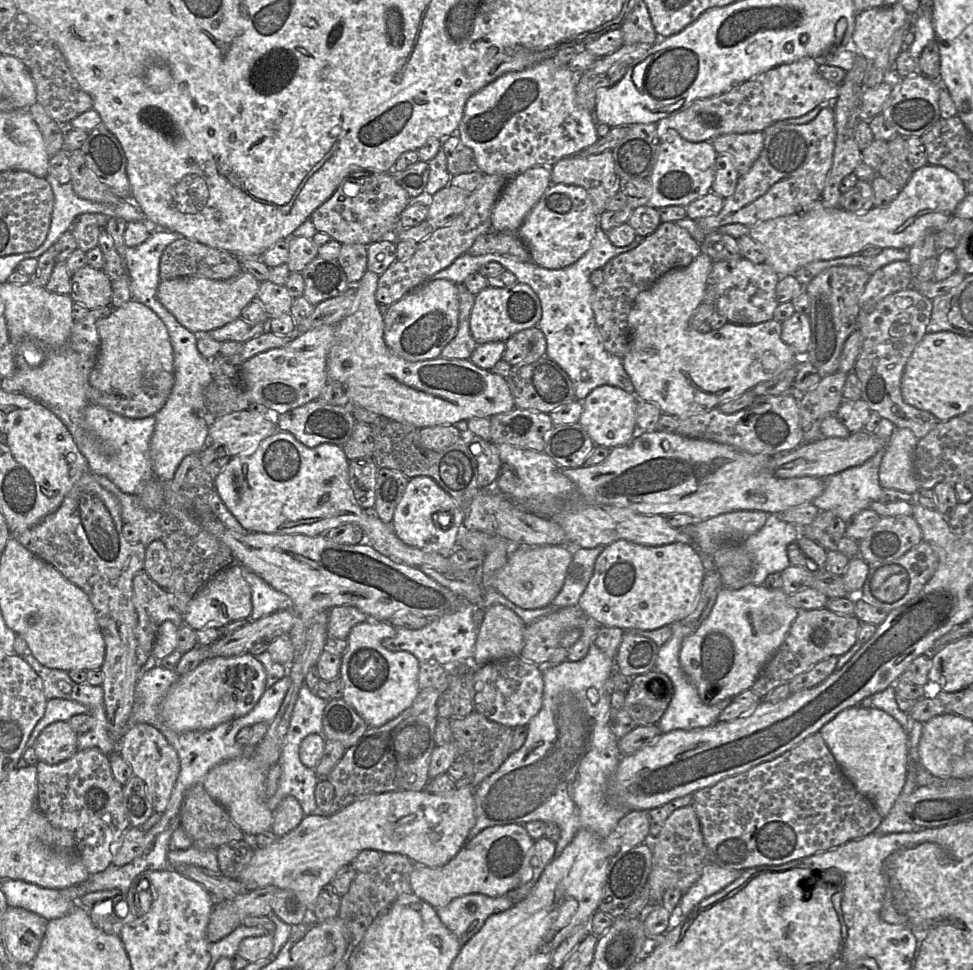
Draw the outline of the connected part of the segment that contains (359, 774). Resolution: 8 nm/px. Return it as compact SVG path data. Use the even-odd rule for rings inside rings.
M437 688L420 690L411 707L380 727L369 727L360 740L346 749L326 777L334 786L335 795L329 808L320 814L333 815L366 795L425 790L430 780L431 755L436 747L437 700L443 692Z

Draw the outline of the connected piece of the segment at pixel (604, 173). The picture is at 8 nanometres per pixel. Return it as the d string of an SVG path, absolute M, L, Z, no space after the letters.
M611 150L587 156L575 154L561 159L551 168L551 182L583 187L599 217L606 211L607 201L624 185L616 172Z

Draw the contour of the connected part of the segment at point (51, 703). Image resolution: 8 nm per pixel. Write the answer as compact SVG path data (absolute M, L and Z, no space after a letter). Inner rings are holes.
M57 698L48 700L45 713L33 729L26 748L32 747L40 733L50 724L57 721L68 722L75 715L87 713L88 708L79 702Z

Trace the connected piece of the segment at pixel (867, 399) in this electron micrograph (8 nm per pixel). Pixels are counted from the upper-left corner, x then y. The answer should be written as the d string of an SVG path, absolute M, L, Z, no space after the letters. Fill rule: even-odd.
M913 288L891 294L881 300L868 315L858 315L857 330L862 335L861 352L852 372L861 385L861 398L871 413L887 419L896 428L907 428L917 439L925 437L939 421L930 412L907 404L901 394L901 378L914 348L927 333L932 300Z

